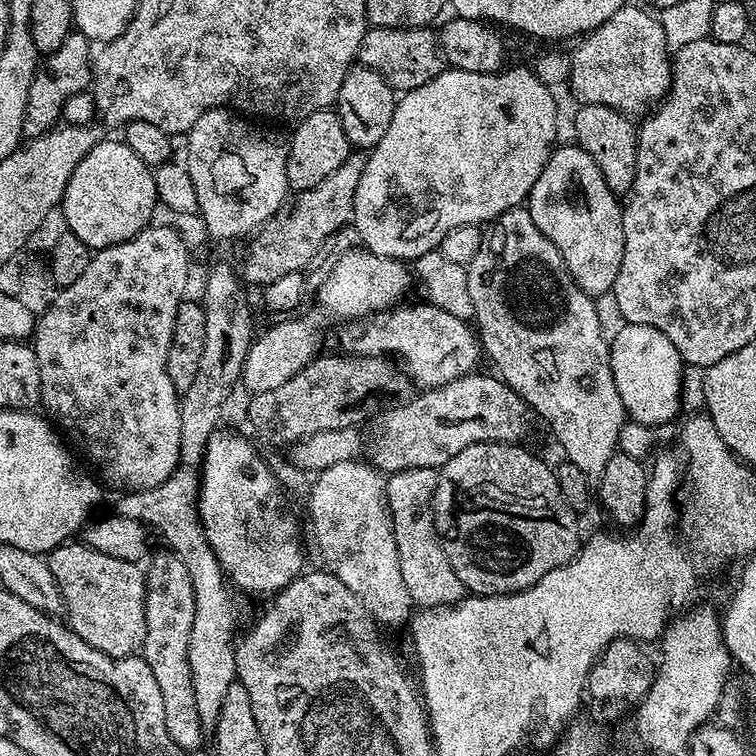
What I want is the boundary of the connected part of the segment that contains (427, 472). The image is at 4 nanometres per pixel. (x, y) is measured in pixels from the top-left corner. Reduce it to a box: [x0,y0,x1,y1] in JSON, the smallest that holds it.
[386,468,466,608]

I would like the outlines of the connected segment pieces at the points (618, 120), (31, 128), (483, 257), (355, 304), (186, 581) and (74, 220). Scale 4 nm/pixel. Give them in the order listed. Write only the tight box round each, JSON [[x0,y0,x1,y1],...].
[[572,104,638,194],[24,30,94,137],[468,206,626,481],[243,246,414,394],[142,551,206,750],[62,139,158,250]]

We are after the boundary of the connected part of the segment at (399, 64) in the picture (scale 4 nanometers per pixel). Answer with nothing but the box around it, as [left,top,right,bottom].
[358,26,446,94]

